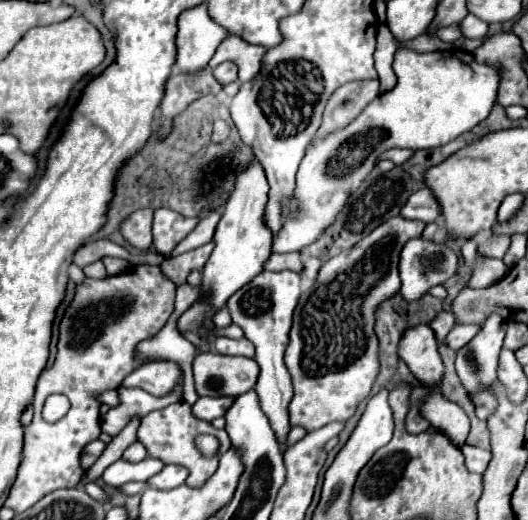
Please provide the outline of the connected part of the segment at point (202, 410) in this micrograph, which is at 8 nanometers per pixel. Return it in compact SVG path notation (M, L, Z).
M199 397L199 401L193 405L193 415L197 419L213 421L225 415L225 411L233 405L233 399L235 397Z

